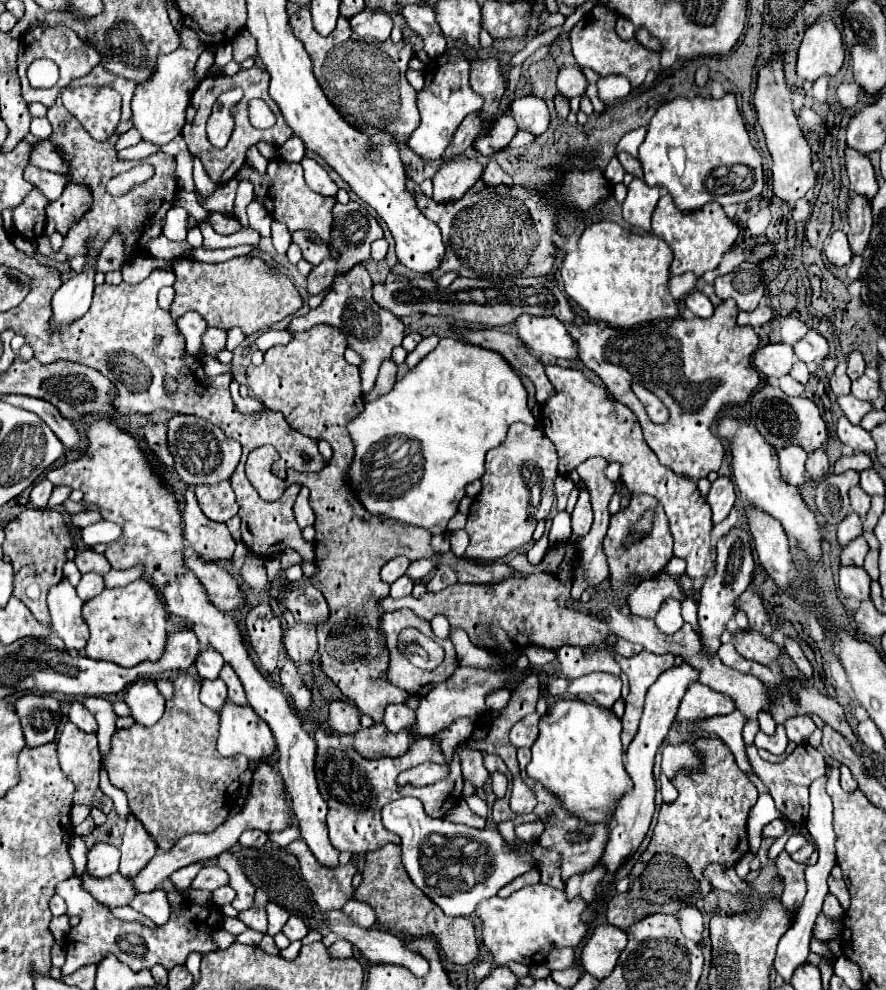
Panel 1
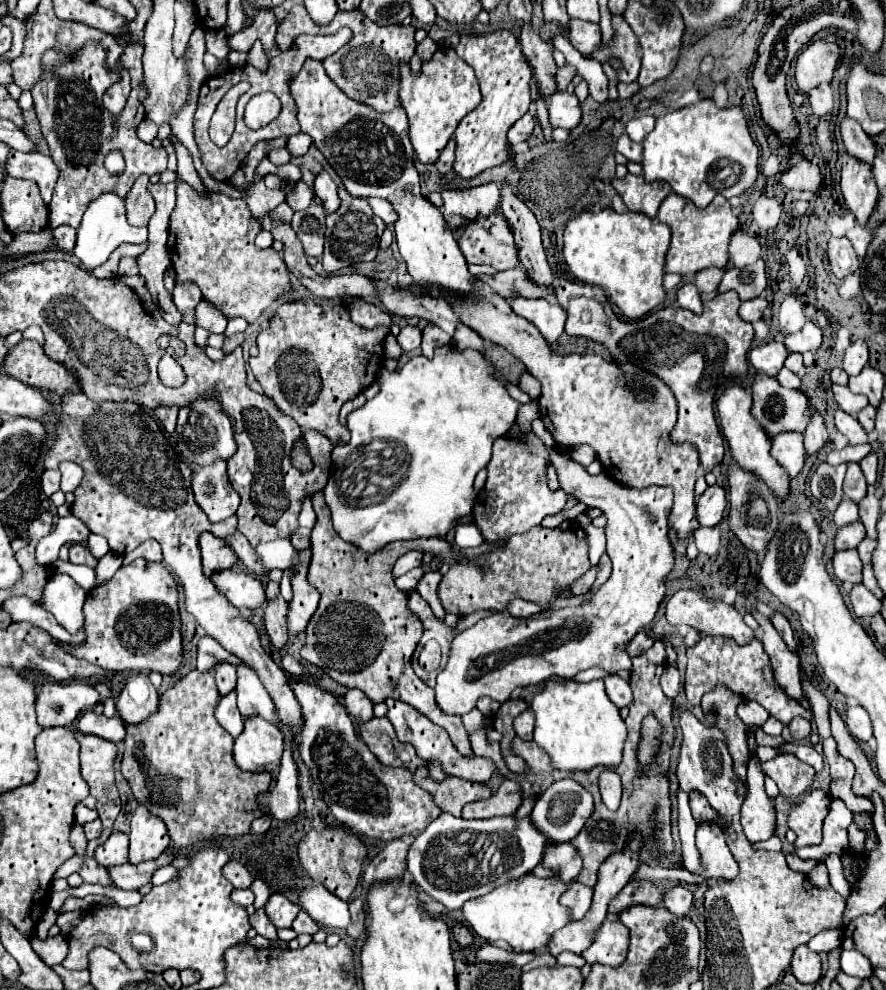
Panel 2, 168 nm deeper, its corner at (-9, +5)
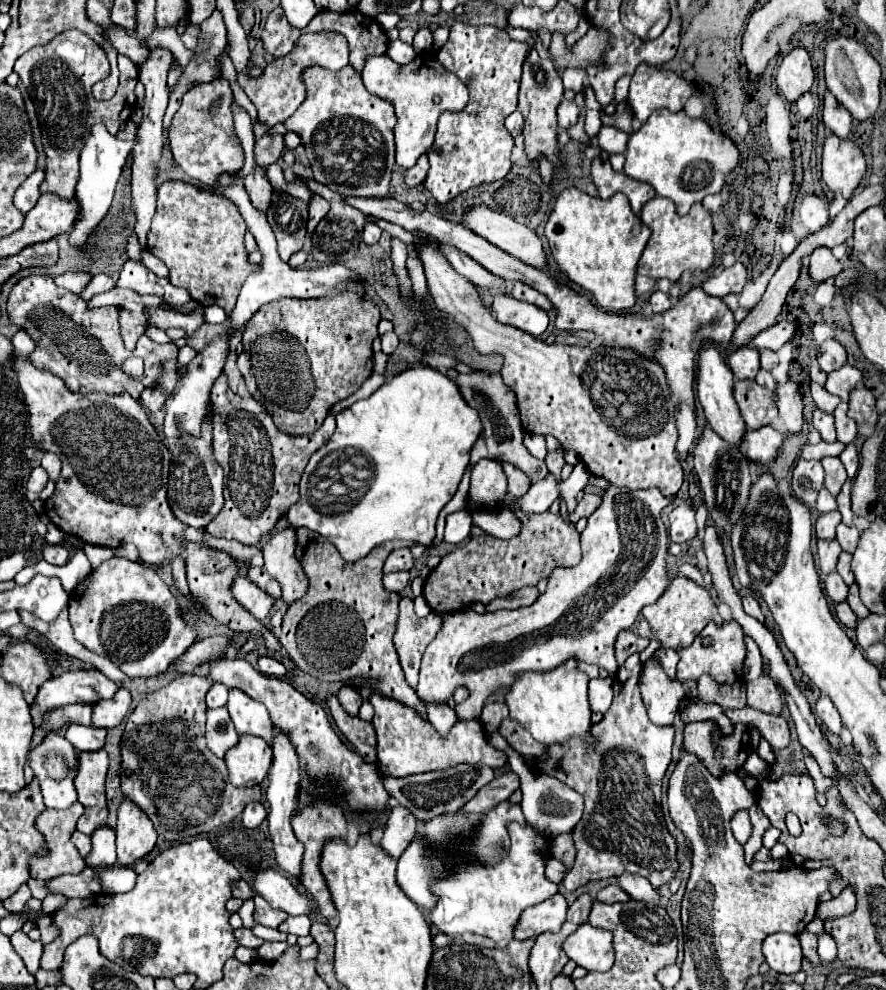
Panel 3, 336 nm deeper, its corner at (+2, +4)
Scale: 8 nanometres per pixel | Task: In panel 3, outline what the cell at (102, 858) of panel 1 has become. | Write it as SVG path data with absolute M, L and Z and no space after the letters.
M107 825L99 827L93 835L93 849L87 855L87 865L89 867L111 867L117 863L117 853L115 853L115 831L109 829Z

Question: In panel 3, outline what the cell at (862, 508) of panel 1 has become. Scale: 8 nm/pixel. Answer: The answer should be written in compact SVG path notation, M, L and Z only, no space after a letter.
M825 457L825 459L821 459L821 463L825 469L825 489L835 497L841 491L843 483L847 481L845 467L839 457Z

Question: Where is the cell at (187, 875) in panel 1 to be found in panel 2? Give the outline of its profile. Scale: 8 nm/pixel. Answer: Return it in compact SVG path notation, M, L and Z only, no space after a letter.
M162 866L162 868L154 870L154 872L156 872L156 874L152 874L152 886L164 884L164 882L176 878L176 868L172 868L172 866Z

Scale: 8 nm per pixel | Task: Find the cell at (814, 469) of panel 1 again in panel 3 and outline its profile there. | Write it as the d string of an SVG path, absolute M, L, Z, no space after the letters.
M787 381L785 385L779 385L775 393L777 393L779 415L785 425L787 437L801 433L805 419L803 419L803 397L799 393L799 387L793 381Z

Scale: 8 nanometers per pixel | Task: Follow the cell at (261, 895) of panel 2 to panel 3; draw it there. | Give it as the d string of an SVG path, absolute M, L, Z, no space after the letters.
M253 899L243 901L243 905L241 905L241 909L237 913L243 919L243 927L253 927L255 925L255 921L253 921Z

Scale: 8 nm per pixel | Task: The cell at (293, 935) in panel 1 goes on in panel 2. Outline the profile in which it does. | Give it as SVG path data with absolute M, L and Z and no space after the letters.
M300 910L298 916L296 916L294 922L292 922L292 930L294 930L296 934L316 934L316 932L320 930L320 926L318 926L318 922L314 922L304 910Z

